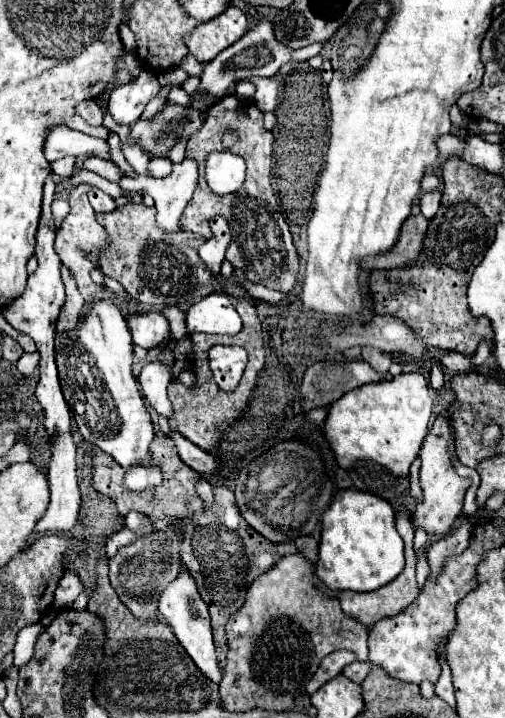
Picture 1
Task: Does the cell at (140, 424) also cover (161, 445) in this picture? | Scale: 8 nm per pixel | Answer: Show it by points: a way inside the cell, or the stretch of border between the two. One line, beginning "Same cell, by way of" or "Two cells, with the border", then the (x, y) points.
Two cells, with the border (158, 485), (162, 482), (163, 477), (160, 468), (147, 466), (144, 463), (145, 458), (148, 456), (149, 446), (157, 430)

